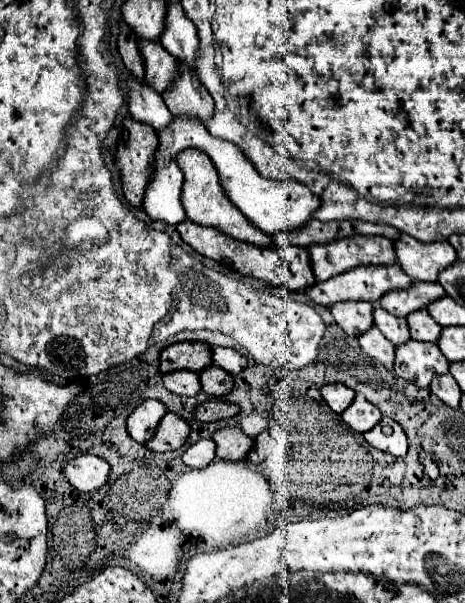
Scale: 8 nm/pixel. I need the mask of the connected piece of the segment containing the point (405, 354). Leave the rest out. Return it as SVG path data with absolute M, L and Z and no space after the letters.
M409 339L405 345L395 347L395 373L425 389L435 375L449 373L449 361L437 343Z

